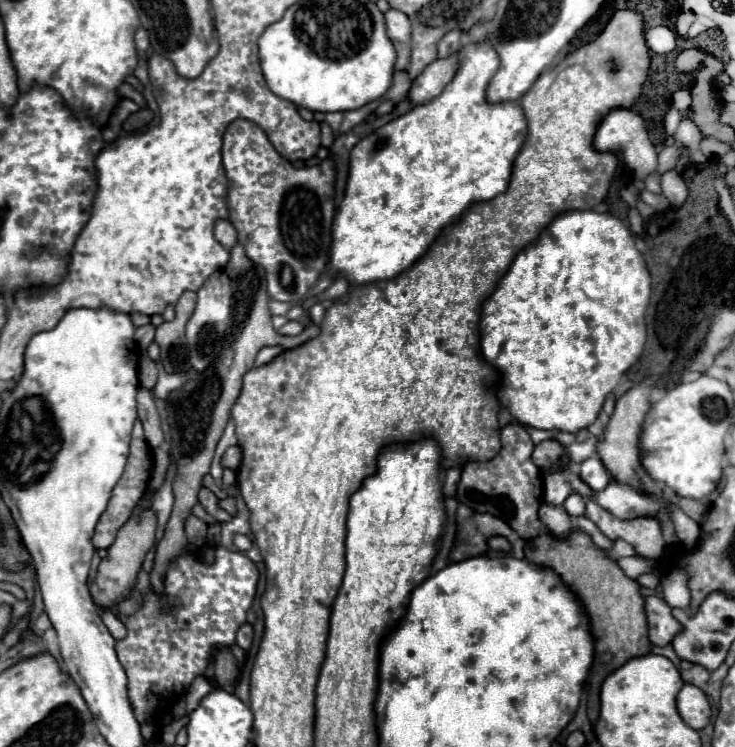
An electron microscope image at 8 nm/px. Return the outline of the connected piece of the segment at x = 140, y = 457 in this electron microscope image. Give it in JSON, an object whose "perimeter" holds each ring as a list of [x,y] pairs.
{"perimeter":[[[136,421],[134,423],[134,431],[132,431],[132,441],[130,441],[130,455],[128,455],[128,463],[126,463],[126,469],[120,477],[120,481],[116,483],[114,491],[112,491],[112,497],[110,497],[110,503],[108,503],[108,509],[102,513],[98,525],[96,525],[96,531],[94,531],[94,537],[92,537],[92,545],[96,549],[100,547],[110,547],[112,541],[116,539],[116,533],[118,529],[128,521],[130,513],[134,511],[134,507],[140,503],[144,491],[146,491],[146,481],[150,479],[150,471],[152,471],[152,449],[150,445],[146,443],[144,439],[144,431],[142,431],[142,423]]]}

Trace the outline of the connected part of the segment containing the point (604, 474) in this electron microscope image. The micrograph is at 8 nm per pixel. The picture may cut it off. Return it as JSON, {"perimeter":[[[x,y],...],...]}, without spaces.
{"perimeter":[[[590,457],[578,465],[578,477],[592,489],[592,491],[602,491],[610,481],[610,473],[604,469],[602,461],[598,457]]]}

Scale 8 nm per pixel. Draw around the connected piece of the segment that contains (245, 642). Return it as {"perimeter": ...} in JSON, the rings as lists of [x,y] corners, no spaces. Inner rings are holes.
{"perimeter":[[[244,623],[238,631],[236,631],[236,645],[240,645],[242,649],[248,649],[252,643],[252,625]]]}

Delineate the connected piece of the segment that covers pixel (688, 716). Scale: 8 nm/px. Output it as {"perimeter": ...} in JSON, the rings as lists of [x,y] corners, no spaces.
{"perimeter":[[[686,683],[680,689],[680,693],[676,697],[676,707],[678,707],[678,713],[684,719],[684,723],[696,731],[706,727],[710,721],[710,703],[708,703],[706,695],[702,693],[702,689],[698,689],[696,685]]]}

